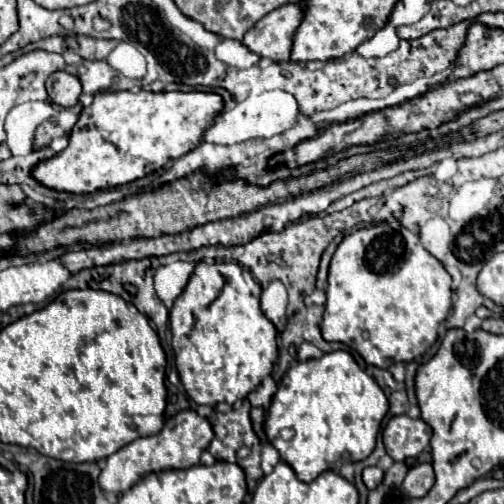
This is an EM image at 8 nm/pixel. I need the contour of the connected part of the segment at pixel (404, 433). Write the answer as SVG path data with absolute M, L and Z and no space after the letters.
M396 415L388 421L388 425L382 431L382 439L384 439L384 447L386 453L394 459L394 461L406 461L408 457L418 457L430 443L432 437L432 429L430 425L426 425L422 419L410 419L408 415Z

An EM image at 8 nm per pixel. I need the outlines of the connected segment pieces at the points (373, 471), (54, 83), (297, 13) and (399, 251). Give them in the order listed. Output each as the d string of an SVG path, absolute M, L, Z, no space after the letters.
M366 467L362 475L364 475L364 483L366 483L366 487L370 491L376 489L382 483L382 479L384 479L384 471L378 469L378 467Z
M56 71L48 77L46 91L48 91L48 97L52 103L62 105L62 107L72 107L78 103L82 85L74 75L70 75L66 71Z
M302 3L284 5L262 17L250 31L246 31L242 43L260 57L268 57L276 63L290 61L292 35L300 21Z
M388 223L364 227L342 239L330 261L326 295L328 301L324 321L320 325L322 337L326 341L340 341L348 345L358 351L366 363L380 369L388 369L398 361L408 363L412 357L424 355L438 339L438 327L452 307L450 275L444 265L422 247L416 233Z

